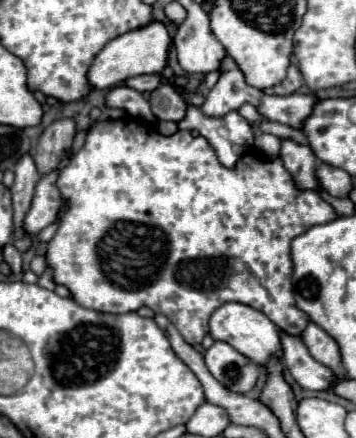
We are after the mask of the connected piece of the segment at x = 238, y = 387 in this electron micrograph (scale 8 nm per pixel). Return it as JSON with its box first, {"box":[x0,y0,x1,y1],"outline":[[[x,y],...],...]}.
{"box":[205,342,259,394],"outline":[[[213,342],[205,352],[205,364],[217,382],[239,394],[249,392],[259,376],[259,366],[227,342]]]}

